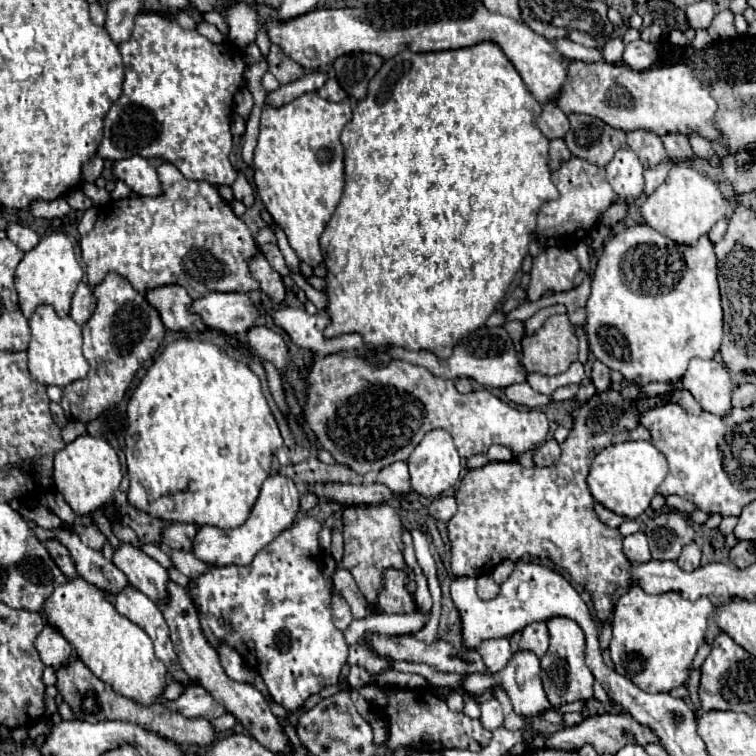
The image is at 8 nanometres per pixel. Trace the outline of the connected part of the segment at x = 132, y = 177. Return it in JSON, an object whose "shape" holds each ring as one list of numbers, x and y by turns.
{"shape":[[131,156,113,162,113,176,125,182,139,196,157,196,161,194,159,178,155,168,141,156]]}

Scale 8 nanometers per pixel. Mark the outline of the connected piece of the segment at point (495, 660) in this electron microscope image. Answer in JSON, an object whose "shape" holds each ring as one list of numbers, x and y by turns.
{"shape":[[489,638,489,640,483,640,479,644,477,652,483,656,483,662,485,662,485,666,489,666,491,672,503,670,505,664,513,656,507,638]]}

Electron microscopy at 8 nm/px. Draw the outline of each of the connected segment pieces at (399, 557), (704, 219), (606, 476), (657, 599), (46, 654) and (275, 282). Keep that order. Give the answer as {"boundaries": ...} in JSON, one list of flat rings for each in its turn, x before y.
{"boundaries":[[[377,504,377,506,351,506,343,512,343,540,345,540,345,554,341,560,341,568,349,570,361,590,361,594,367,598,369,608,375,614,381,614,377,608,377,600,379,594,385,588,385,580,383,580,383,572,393,568,393,570,401,570,409,576,407,582,407,592,415,594,417,590,417,582,415,582,415,572,407,566,405,558,403,558,403,532,407,530,405,520,401,516,401,510,393,504]],[[675,166,673,170,669,170,665,182,653,194,649,194,645,204,641,206,641,216,645,224,655,228,659,234,671,238,673,242,687,246,697,244,699,236,707,234,717,220,727,216,727,212,729,202,723,198,721,190,707,178,701,178,697,170,687,166]],[[621,442,601,450,593,462,587,476,587,486,595,498,595,502,603,504,607,510,621,514,629,520,639,518,651,504,653,496,657,494,659,484,667,474,665,458,651,442]],[[631,586,623,594,613,612,613,638,609,644,615,670,629,678,645,692,669,692,689,678,689,664,697,648,705,642,707,616,715,606,709,598,685,600,677,592,659,596,645,594,639,586]],[[45,626,43,632,37,636,35,648,41,656,41,662,45,666,51,666,51,668,59,668,75,654,71,644,51,626]],[[263,254,255,256,249,268,251,268,253,278,261,284,261,292,265,292,275,302,281,302,285,298,285,286,283,286,281,276,279,276,279,272,275,272,269,266,269,262,265,260]]]}

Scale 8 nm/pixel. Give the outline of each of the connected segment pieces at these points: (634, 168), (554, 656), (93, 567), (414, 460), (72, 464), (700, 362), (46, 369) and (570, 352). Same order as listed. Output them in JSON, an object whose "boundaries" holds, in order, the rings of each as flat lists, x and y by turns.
{"boundaries":[[[619,148,605,166,607,180,621,200,637,200,643,192,643,166,631,148]],[[553,616,547,620,549,628,549,650,541,658,541,680,545,694,553,706,575,702,575,700,589,700,593,696,593,674,585,666,585,636,577,622,561,616]],[[55,528,53,534,71,552,79,576,83,576,87,582,95,584,97,588,101,588,113,596,117,596,123,588,129,586,125,574,117,566,113,566,113,562,105,560,103,552,85,546,77,538,77,534,71,534,65,528]],[[431,430,413,450,407,464,409,464,409,474,411,474,411,488,427,498,437,498,449,488,453,488,461,474,461,458,447,430]],[[89,434,79,436,75,442,67,444,63,450,55,454,55,486,65,498,65,502,71,506,71,510,77,514,87,514,101,508,119,488,121,478,123,476,119,456,113,450,113,446,103,438,95,438]],[[693,358,689,362,687,372,681,378,681,384,685,390,693,394,693,398,701,404,703,410,717,416,729,414,729,392,733,388,733,382,723,364,717,364,715,360]],[[41,304,35,308,33,316,29,318,31,328,31,342,27,348,29,354,29,374,33,380,41,384,55,384,55,386,67,386,75,380,85,378,89,364,81,352,81,328,67,316,59,318,49,304]],[[555,314,537,332,525,334,521,348,529,374,563,374,577,360,577,336,567,314]]]}

